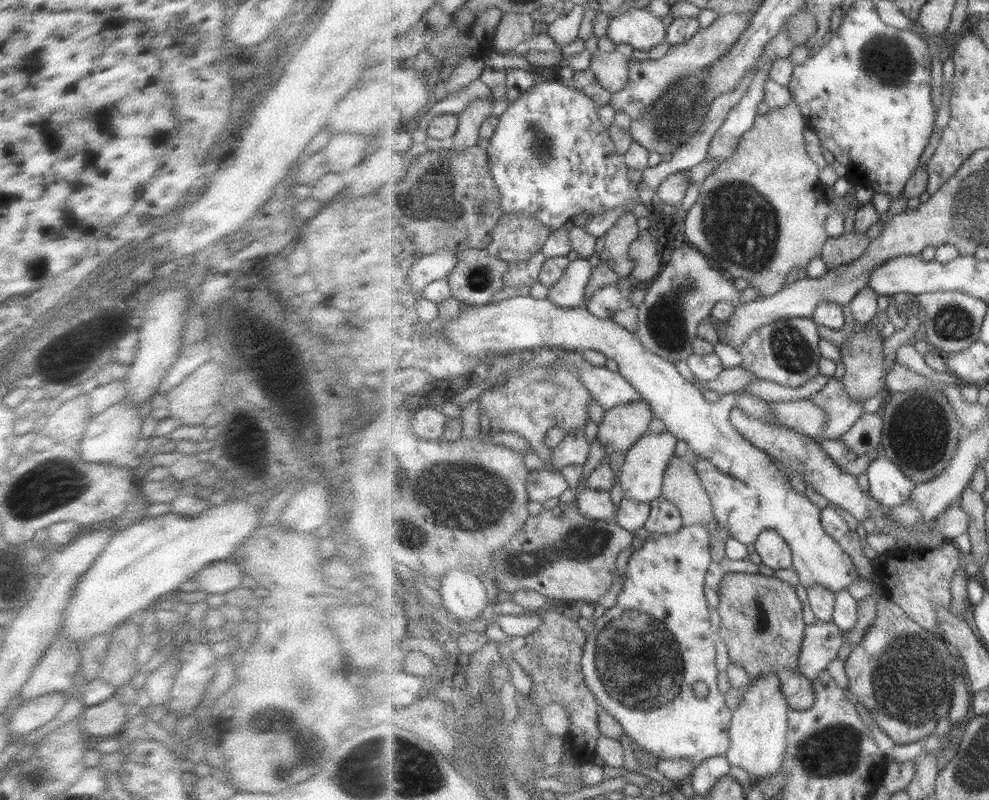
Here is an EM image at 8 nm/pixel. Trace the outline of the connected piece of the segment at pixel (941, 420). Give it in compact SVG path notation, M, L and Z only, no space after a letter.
M927 388L910 394L892 393L881 409L881 416L884 421L882 455L895 461L895 464L901 465L906 475L917 485L931 482L946 470L958 447L962 432L962 422L959 422L951 402L947 400L947 395L944 395L939 389L927 390Z

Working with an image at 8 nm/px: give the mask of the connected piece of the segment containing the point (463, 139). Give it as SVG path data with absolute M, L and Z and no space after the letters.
M493 96L475 99L459 114L459 128L449 141L452 150L465 150L477 144L482 124L492 115L493 104L495 104Z

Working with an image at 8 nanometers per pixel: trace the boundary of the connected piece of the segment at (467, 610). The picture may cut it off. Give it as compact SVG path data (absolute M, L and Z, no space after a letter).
M449 570L443 578L443 604L465 627L479 618L489 604L487 588L481 580L479 576L463 570Z

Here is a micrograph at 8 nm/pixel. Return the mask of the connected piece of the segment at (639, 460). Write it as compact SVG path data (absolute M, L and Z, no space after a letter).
M669 431L661 434L647 432L625 452L626 456L620 470L620 487L624 493L623 498L650 504L662 496L665 471L670 460L675 456L677 442L679 442L678 437Z

